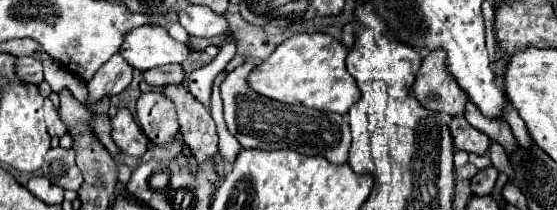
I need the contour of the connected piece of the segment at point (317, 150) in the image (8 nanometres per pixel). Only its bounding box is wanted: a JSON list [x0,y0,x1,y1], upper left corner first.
[221,56,351,164]

